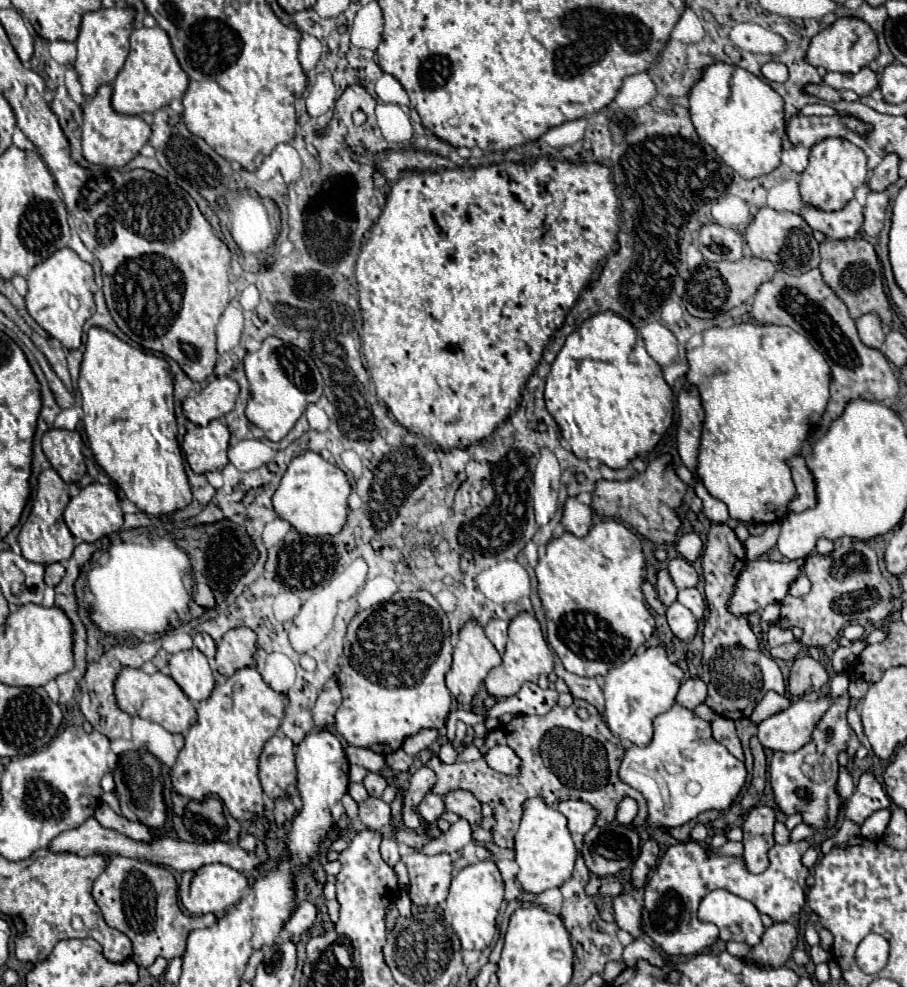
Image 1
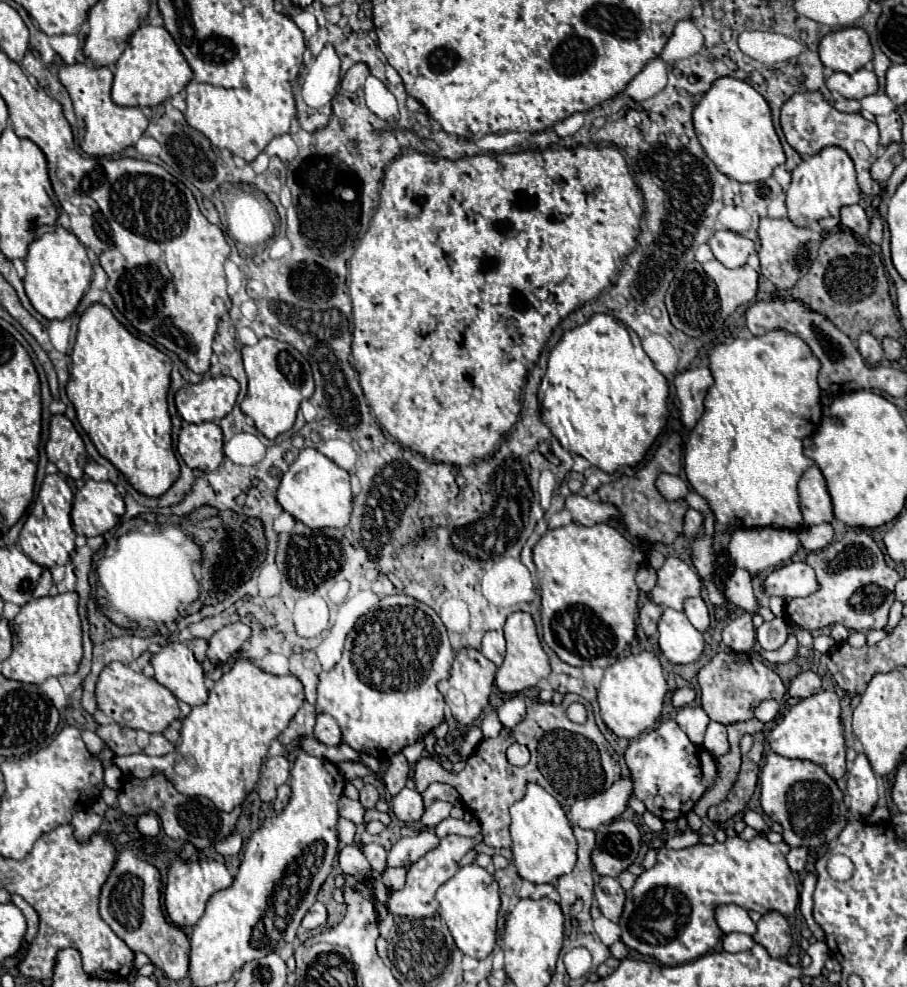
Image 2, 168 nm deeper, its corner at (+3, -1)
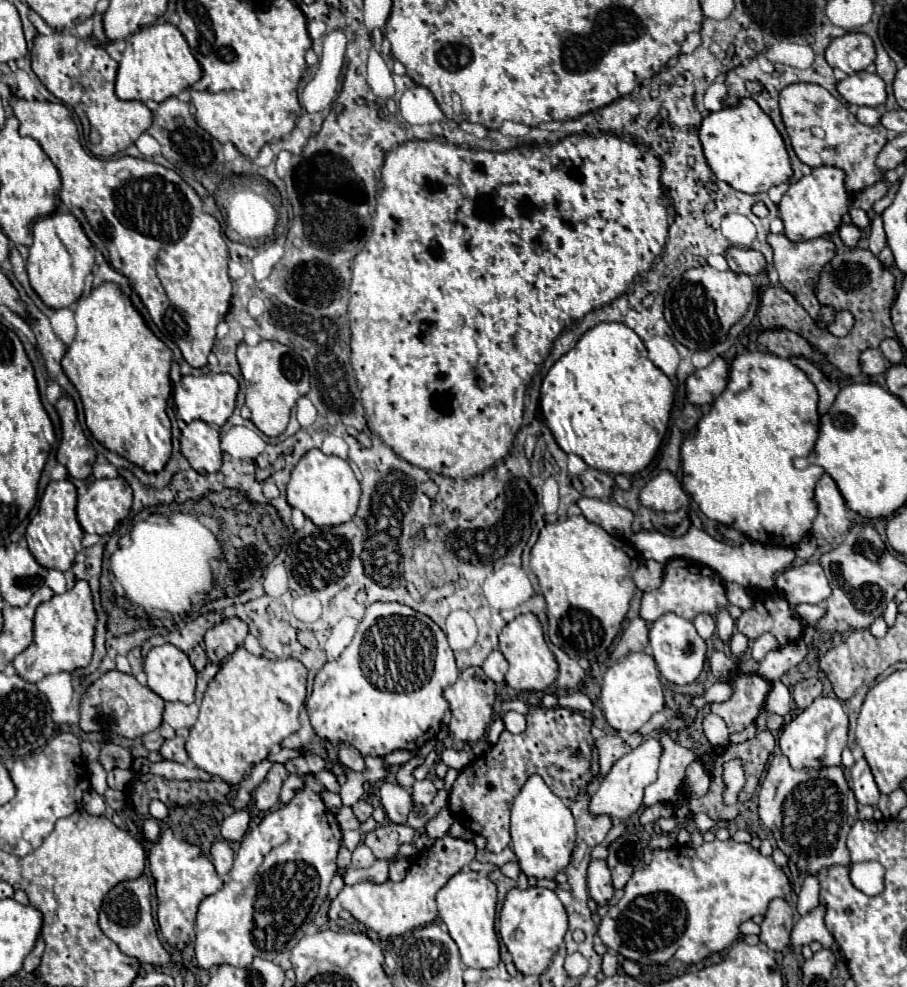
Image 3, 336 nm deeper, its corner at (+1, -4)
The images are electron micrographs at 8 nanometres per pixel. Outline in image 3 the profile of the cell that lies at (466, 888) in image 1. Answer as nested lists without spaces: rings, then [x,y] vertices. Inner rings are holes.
[[[463,870],[455,874],[439,892],[437,892],[437,908],[439,916],[449,928],[451,938],[457,942],[461,960],[469,968],[493,968],[499,964],[499,940],[495,934],[495,904],[497,904],[497,888],[479,872]]]

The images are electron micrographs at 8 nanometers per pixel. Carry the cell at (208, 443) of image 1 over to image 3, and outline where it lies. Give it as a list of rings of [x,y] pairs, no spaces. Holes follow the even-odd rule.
[[[193,420],[181,430],[181,454],[199,474],[211,474],[221,468],[219,432],[203,420]]]

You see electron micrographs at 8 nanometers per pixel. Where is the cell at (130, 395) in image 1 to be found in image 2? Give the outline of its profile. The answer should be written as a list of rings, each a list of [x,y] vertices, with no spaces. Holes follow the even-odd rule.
[[[91,305],[81,315],[67,395],[99,455],[111,461],[127,483],[147,497],[165,495],[179,477],[167,411],[169,375],[171,359],[133,337],[105,305]]]

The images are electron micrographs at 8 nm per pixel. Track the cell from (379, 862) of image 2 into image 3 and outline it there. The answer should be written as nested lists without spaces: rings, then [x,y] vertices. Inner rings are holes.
[[[359,844],[353,850],[353,858],[351,858],[351,868],[367,868],[375,862],[375,856],[371,854],[371,850],[367,850],[365,844]]]

